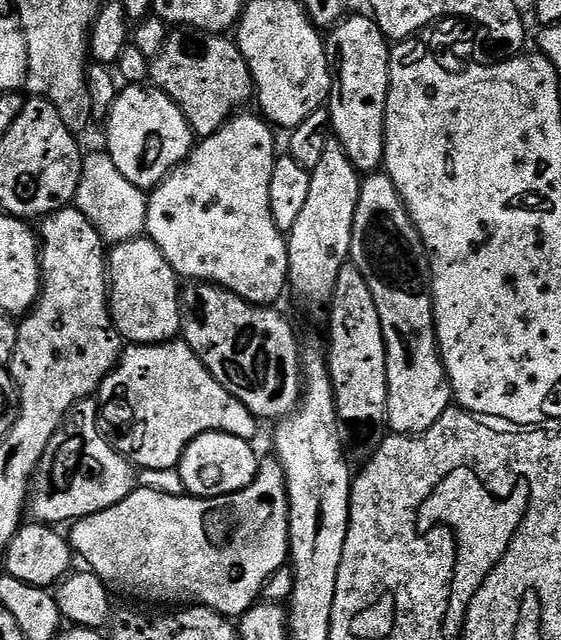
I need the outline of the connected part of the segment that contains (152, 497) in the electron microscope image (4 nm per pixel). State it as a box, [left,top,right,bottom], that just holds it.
[68,463,290,619]

